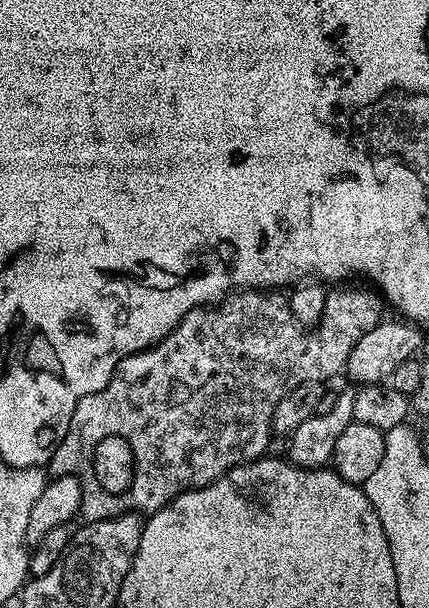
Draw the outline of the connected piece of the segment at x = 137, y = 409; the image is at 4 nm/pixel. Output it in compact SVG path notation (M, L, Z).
M343 284L328 293L316 330L302 330L298 320L291 315L290 301L279 295L282 293L267 290L248 288L232 293L218 304L190 310L171 333L150 350L121 360L109 384L77 404L69 428L79 420L97 422L97 410L125 410L129 412L127 416L139 418L127 418L123 424L137 422L141 426L151 426L153 436L167 436L167 503L186 490L208 486L233 467L264 457L268 453L267 445L273 439L273 408L277 408L281 396L306 382L326 383L334 374L342 375L357 340L379 325L384 317L384 299L374 289L362 290L351 285L355 284Z

